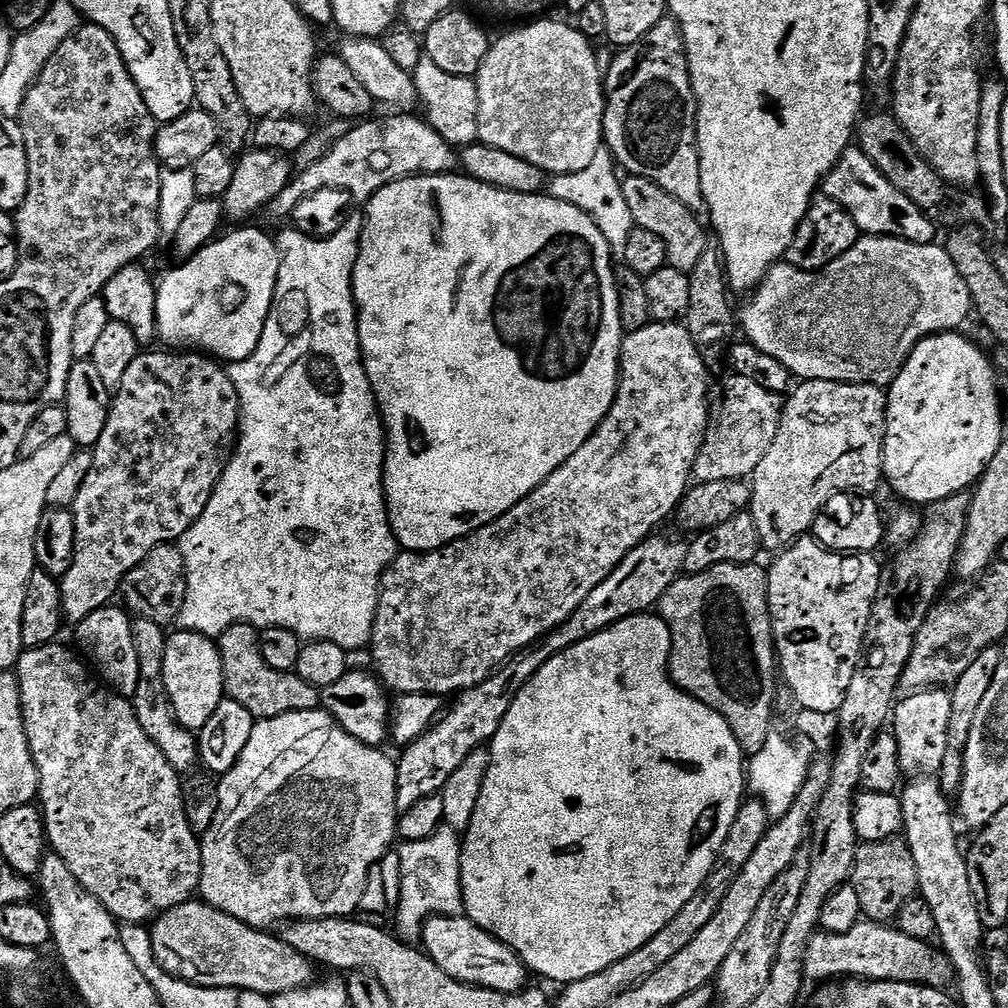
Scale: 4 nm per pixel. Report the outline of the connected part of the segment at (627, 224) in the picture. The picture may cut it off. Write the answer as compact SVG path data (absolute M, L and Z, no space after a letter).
M601 154L594 157L590 166L585 166L583 170L574 170L574 174L565 176L552 176L546 192L562 202L570 202L570 206L578 206L578 210L585 212L596 223L598 230L602 230L613 257L623 257L634 225L626 194L622 194L622 176L615 156Z

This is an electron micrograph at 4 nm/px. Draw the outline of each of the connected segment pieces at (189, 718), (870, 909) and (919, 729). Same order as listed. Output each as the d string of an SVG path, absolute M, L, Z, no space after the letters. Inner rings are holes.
M176 630L176 633L171 633L164 655L164 685L178 722L193 734L199 733L206 722L210 722L210 714L214 714L214 710L218 710L218 706L226 699L217 641L201 632Z
M893 838L874 842L861 843L856 849L856 861L852 867L850 887L858 894L860 911L869 920L878 924L895 921L902 906L911 896L917 895L920 883L914 858L903 839Z
M943 687L926 688L922 692L905 695L903 699L895 705L890 716L890 731L898 742L901 773L908 778L935 777L946 759L950 742L951 691Z

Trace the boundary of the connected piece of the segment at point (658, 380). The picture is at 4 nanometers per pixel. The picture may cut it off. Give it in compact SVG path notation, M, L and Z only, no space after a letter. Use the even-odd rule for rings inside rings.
M649 322L642 330L627 333L623 344L620 345L620 384L616 387L616 401L612 404L606 419L597 426L595 434L580 447L578 454L574 454L562 467L554 470L554 474L550 474L550 478L546 478L542 486L538 486L526 498L522 498L518 506L511 508L505 516L499 516L494 523L479 528L478 531L463 536L460 540L450 542L444 548L435 548L433 552L401 551L380 579L380 601L376 607L370 641L370 653L372 652L372 660L376 663L374 672L385 689L396 694L428 692L431 696L451 697L453 694L478 686L486 678L490 678L507 660L511 660L517 652L535 644L555 628L561 628L572 617L574 610L578 610L578 606L586 602L590 590L601 584L619 566L622 558L630 554L630 550L634 550L643 540L653 535L659 529L656 527L671 512L673 515L679 509L684 493L688 491L690 481L693 479L692 467L704 444L704 437L708 434L710 423L708 374L710 368L699 356L683 323Z

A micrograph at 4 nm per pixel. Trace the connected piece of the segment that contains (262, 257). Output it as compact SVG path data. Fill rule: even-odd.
M240 226L237 232L232 232L229 236L221 235L219 238L207 244L200 252L194 253L193 256L187 257L183 261L181 268L176 268L164 281L159 281L156 290L156 329L159 339L163 340L165 347L174 350L199 350L207 352L211 357L222 362L236 363L245 360L254 352L261 340L266 326L266 318L272 309L272 299L274 298L274 290L276 289L276 279L278 278L278 270L282 267L282 252L276 244L264 232L259 232L256 228L248 228L252 226Z

